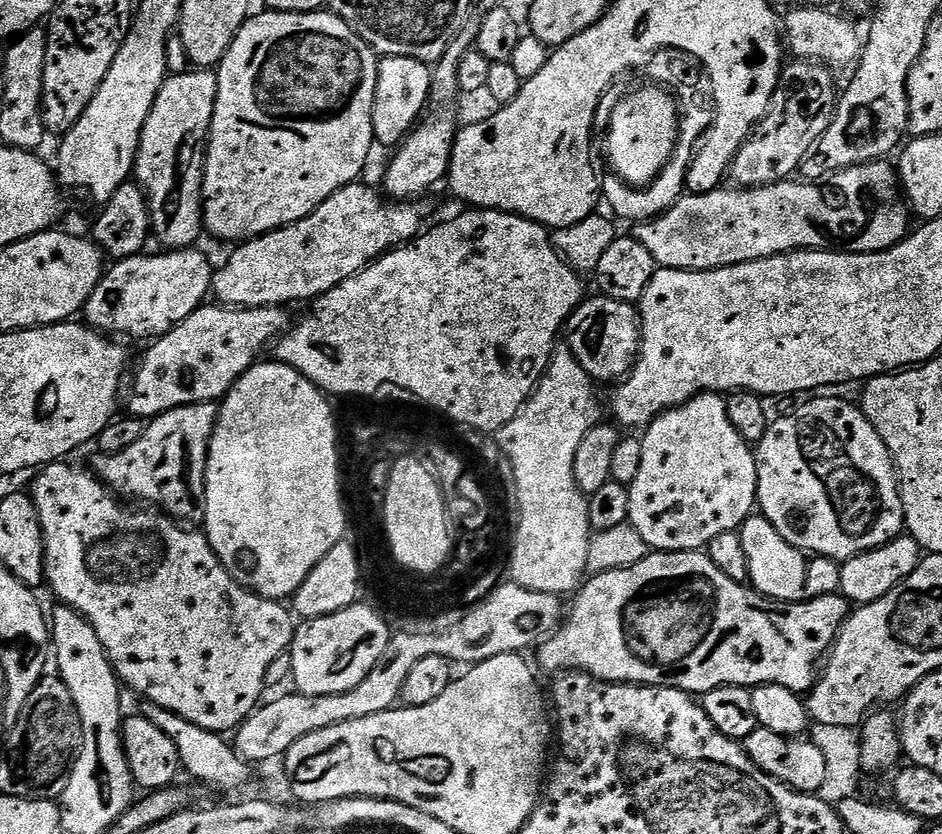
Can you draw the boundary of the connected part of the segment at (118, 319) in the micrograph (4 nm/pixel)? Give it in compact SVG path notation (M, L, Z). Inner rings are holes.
M195 247L160 250L157 256L141 254L115 261L105 271L94 294L90 294L87 304L84 306L83 315L86 317L87 323L97 332L111 334L116 338L133 336L136 340L148 342L153 338L165 336L171 328L178 326L186 318L190 318L190 314L194 314L194 310L201 308L212 292L214 264L212 268L211 262L202 253L196 251Z

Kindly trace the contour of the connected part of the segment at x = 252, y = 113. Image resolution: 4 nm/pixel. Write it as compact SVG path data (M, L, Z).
M263 10L249 15L244 25L238 30L232 45L226 50L218 65L218 98L212 115L212 129L208 132L208 143L204 154L204 226L207 235L217 236L220 240L243 242L256 236L265 236L279 228L290 226L306 218L330 194L342 190L347 184L355 184L361 179L364 167L368 164L368 155L374 149L374 94L378 86L378 54L358 35L345 20L331 10L314 12L273 12Z

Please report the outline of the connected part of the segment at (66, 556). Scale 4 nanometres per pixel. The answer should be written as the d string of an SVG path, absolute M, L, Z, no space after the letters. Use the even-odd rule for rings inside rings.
M72 462L45 464L35 473L36 481L33 482L32 488L30 487L32 501L38 510L38 518L42 522L44 574L47 587L52 587L52 592L60 599L57 601L61 605L73 608L78 614L82 614L88 619L90 626L94 626L94 630L98 634L98 642L102 642L113 670L127 687L129 684L145 701L173 711L174 714L188 719L194 726L201 727L202 730L219 734L231 733L239 728L244 723L245 718L256 711L261 703L262 697L260 695L265 695L266 692L264 683L266 682L266 669L270 666L270 662L274 662L274 658L285 655L291 649L292 635L295 634L298 627L293 613L281 601L268 600L264 596L250 591L249 588L242 587L224 569L203 531L191 532L188 529L191 527L185 526L183 523L173 520L171 516L148 506L128 506L128 509L124 509L125 505L117 499L112 489L99 476L91 471L88 471L89 473L83 472L82 469L75 468L74 465L68 463Z

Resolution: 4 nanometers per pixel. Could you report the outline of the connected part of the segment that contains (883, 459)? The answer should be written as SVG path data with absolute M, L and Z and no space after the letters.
M832 394L813 395L811 398L805 399L808 401L801 408L794 409L789 416L780 416L777 420L775 417L769 423L766 434L754 448L756 473L758 474L756 499L764 519L772 523L774 530L778 530L778 534L782 534L782 538L786 538L786 542L790 542L790 546L799 548L801 552L811 554L816 558L843 562L863 552L874 550L878 546L886 546L886 542L890 542L905 531L906 525L904 523L904 507L900 497L900 485L896 479L896 466L892 463L892 455L888 452L886 442L882 442L878 430L874 430L874 426L864 417L863 411L853 401L852 405L848 400L839 400L836 396L828 395Z

